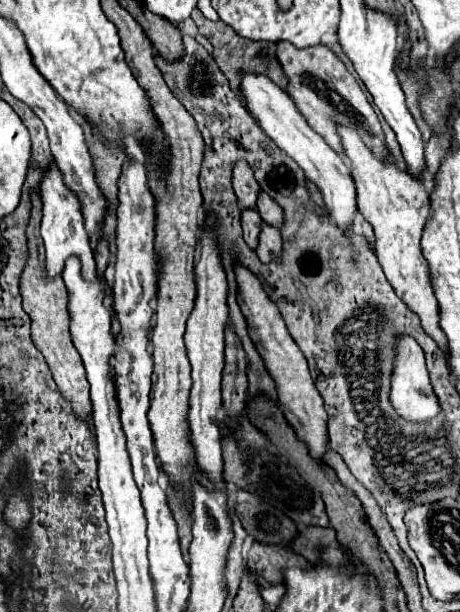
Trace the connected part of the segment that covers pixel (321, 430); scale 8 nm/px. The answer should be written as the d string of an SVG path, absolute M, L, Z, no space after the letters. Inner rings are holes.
M241 263L235 265L235 279L237 279L237 301L241 307L241 313L247 321L249 337L255 343L255 347L265 363L265 369L269 371L269 375L273 377L273 381L277 385L279 405L281 405L287 421L299 435L299 439L303 439L307 443L311 455L315 459L321 459L325 453L325 447L327 447L327 413L323 407L323 399L321 399L319 391L315 389L313 379L309 375L307 361L305 361L303 353L299 351L297 343L291 339L291 335L285 327L285 321L281 319L279 309L263 291L261 281Z

